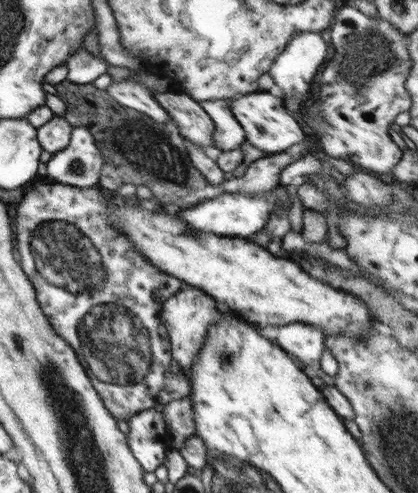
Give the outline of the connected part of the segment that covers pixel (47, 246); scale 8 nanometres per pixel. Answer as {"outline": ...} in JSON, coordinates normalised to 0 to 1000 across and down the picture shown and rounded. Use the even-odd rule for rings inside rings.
{"outline":[[[148,371],[91,373],[62,389],[38,426],[38,503],[48,511],[48,540],[81,576],[96,625],[115,637],[124,665],[177,706],[258,838],[280,854],[306,854],[330,836],[368,830],[380,793],[392,791],[392,759],[409,751],[414,722],[402,667],[383,633],[390,633],[390,613],[433,586],[435,570],[364,540],[306,479],[273,458],[261,416],[273,410],[268,398],[249,398],[249,381],[239,385],[230,377],[194,383]],[[368,584],[378,584],[380,604],[368,602]]]}

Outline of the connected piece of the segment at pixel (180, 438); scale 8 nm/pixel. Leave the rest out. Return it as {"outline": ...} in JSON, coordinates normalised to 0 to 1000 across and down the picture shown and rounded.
{"outline":[[[455,799],[435,811],[411,811],[395,822],[390,834],[395,860],[402,876],[411,884],[414,905],[421,913],[431,913],[440,905],[440,897],[467,884],[467,817]]]}

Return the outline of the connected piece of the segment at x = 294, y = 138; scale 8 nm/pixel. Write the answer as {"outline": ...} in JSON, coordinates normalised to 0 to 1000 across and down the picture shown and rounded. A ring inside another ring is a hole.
{"outline":[[[608,187],[608,191],[589,191],[569,203],[560,203],[550,211],[560,239],[574,247],[574,256],[589,268],[589,284],[603,296],[612,296],[622,304],[632,304],[639,314],[651,308],[687,306],[689,302],[718,296],[732,280],[737,262],[727,256],[720,241],[699,239],[684,219],[675,215],[677,201],[651,193],[644,187]]]}

